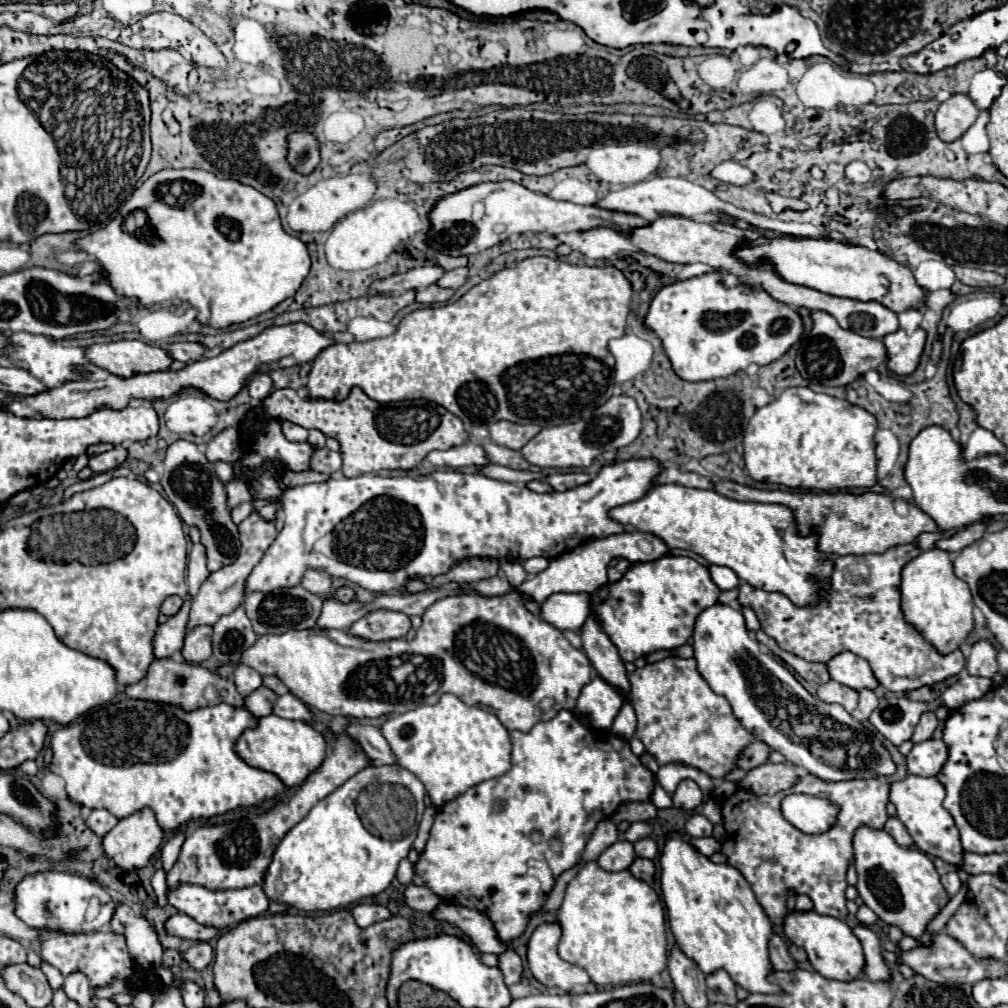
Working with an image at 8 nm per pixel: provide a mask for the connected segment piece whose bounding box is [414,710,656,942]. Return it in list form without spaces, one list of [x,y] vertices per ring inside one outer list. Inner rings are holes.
[[[560,710],[552,720],[538,722],[530,732],[510,732],[510,740],[512,740],[512,768],[500,778],[492,778],[492,780],[486,780],[486,782],[480,782],[480,784],[468,788],[462,796],[446,802],[442,808],[438,808],[438,814],[434,818],[434,826],[430,830],[430,838],[426,842],[426,848],[424,848],[424,852],[420,854],[420,860],[414,866],[416,874],[420,874],[422,880],[432,888],[432,892],[436,892],[442,900],[452,902],[452,904],[460,904],[460,906],[466,906],[466,908],[474,908],[474,910],[486,914],[494,922],[494,926],[498,930],[498,936],[504,942],[510,942],[516,936],[520,936],[524,932],[530,916],[546,900],[540,892],[538,878],[526,876],[526,862],[532,860],[532,858],[534,860],[546,860],[554,870],[554,878],[558,878],[562,872],[574,868],[582,860],[586,842],[590,840],[590,836],[592,836],[592,832],[594,832],[594,828],[598,826],[600,820],[610,818],[616,812],[616,808],[620,808],[620,804],[628,804],[628,802],[636,802],[636,800],[650,800],[650,796],[654,792],[654,784],[656,784],[656,776],[640,762],[638,756],[632,754],[630,744],[626,740],[620,740],[620,736],[614,736],[610,730],[600,730],[600,728],[592,728],[592,726],[582,724],[570,710]]]

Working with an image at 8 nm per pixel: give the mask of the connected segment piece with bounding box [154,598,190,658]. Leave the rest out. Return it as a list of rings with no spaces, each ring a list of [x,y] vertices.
[[[190,598],[184,600],[180,612],[168,622],[160,624],[154,636],[154,656],[156,658],[168,658],[174,652],[182,650],[184,634],[186,634],[186,622],[188,622],[188,610],[190,610]]]

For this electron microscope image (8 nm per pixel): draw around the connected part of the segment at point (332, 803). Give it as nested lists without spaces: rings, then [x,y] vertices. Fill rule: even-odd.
[[[370,766],[354,774],[330,796],[320,800],[302,822],[298,822],[278,844],[272,864],[264,878],[264,892],[270,900],[286,902],[294,908],[314,912],[314,910],[336,910],[346,908],[362,898],[376,896],[386,890],[396,878],[400,860],[408,858],[412,850],[416,832],[400,834],[396,840],[384,840],[370,836],[356,814],[356,798],[360,790],[372,782],[390,782],[406,786],[418,804],[416,826],[421,822],[424,805],[422,782],[402,766]]]

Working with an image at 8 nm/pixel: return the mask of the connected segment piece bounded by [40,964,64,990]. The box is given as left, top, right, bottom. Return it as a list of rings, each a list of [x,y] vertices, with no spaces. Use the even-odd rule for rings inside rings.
[[[42,964],[42,966],[40,966],[40,970],[46,974],[48,984],[50,984],[50,988],[52,988],[52,990],[58,990],[58,988],[62,986],[64,976],[62,976],[54,966],[50,966],[50,964]]]

